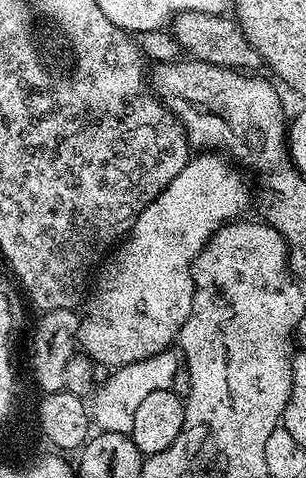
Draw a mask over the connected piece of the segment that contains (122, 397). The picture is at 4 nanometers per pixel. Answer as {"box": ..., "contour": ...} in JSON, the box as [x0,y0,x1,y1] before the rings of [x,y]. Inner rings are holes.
{"box":[91,349,183,434],"contour":[[[176,349],[160,350],[155,356],[147,360],[139,360],[135,364],[118,366],[112,371],[113,374],[105,383],[100,383],[96,391],[97,407],[91,410],[91,418],[96,429],[101,432],[115,432],[127,434],[131,432],[131,423],[135,420],[135,412],[139,409],[141,401],[150,392],[168,390],[175,380],[175,372],[182,369],[183,362]],[[101,390],[101,391],[100,391]]]}

